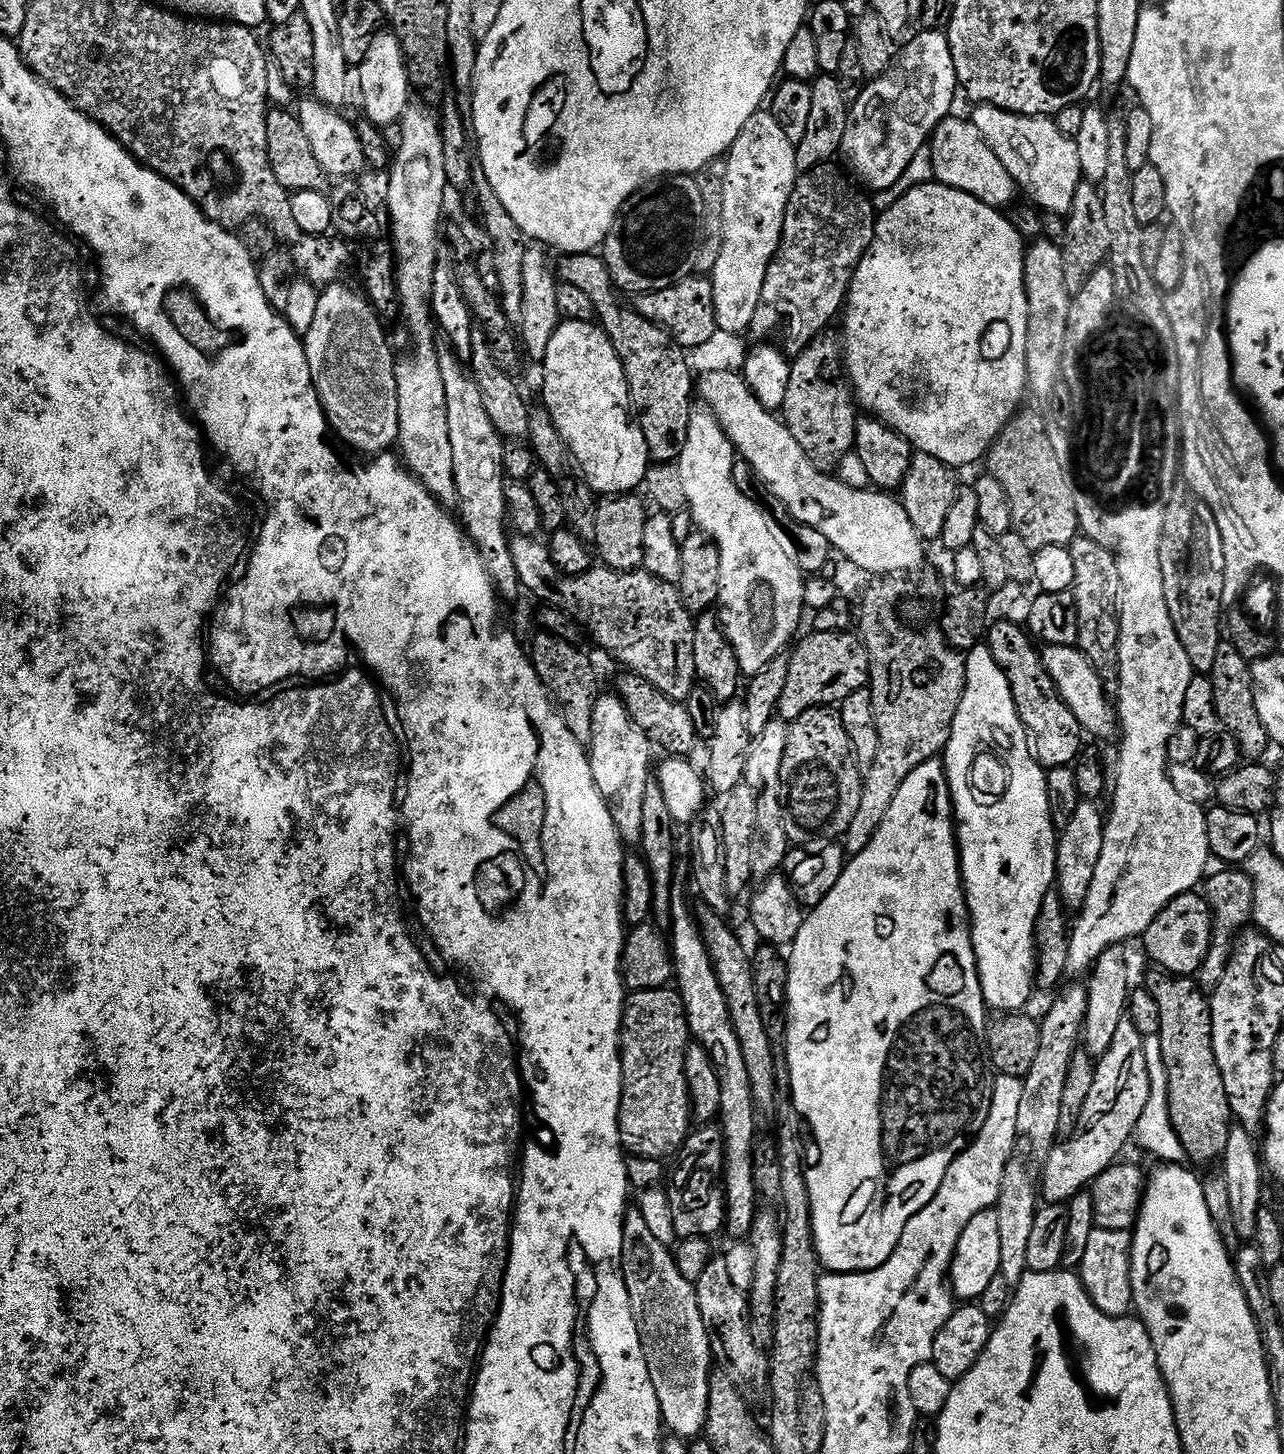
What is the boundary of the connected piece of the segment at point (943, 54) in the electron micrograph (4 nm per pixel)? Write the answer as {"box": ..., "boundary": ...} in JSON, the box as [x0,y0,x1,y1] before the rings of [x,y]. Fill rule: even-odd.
{"box":[840,29,960,193],"boundary":[[[923,29],[920,32],[905,48],[903,45],[888,74],[871,79],[861,89],[859,98],[849,107],[846,133],[840,152],[849,164],[847,167],[854,170],[857,176],[855,179],[861,185],[866,184],[871,189],[869,191],[875,193],[889,189],[898,182],[913,161],[914,154],[927,145],[941,121],[951,115],[956,92],[958,96],[960,87],[947,33],[939,29]]]}

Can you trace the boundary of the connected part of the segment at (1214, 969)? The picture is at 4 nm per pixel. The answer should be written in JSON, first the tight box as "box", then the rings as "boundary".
{"box":[1198,866,1256,994],"boundary":[[[1228,866],[1220,871],[1224,872],[1216,872],[1213,876],[1211,873],[1202,884],[1203,895],[1212,911],[1212,938],[1216,941],[1210,946],[1198,973],[1198,983],[1208,994],[1215,992],[1218,982],[1222,982],[1226,974],[1226,966],[1232,960],[1233,945],[1220,944],[1220,940],[1235,941],[1249,927],[1256,910],[1255,882],[1249,878],[1247,871],[1236,866]]]}

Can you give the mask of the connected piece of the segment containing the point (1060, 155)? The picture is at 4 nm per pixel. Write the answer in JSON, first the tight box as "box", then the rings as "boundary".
{"box":[970,104,1084,217],"boundary":[[[982,104],[973,109],[970,119],[974,126],[978,126],[978,134],[986,138],[990,150],[998,154],[1002,166],[1006,166],[1017,185],[1028,191],[1033,200],[1029,201],[1045,213],[1067,217],[1084,174],[1075,139],[1069,133],[1067,136],[1052,118],[1020,116],[993,104]]]}

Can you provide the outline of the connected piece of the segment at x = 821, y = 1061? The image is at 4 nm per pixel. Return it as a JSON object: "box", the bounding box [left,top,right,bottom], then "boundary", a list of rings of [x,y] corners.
{"box":[786,759,994,1273],"boundary":[[[943,759],[927,760],[898,786],[898,794],[894,794],[894,802],[890,802],[890,810],[886,810],[886,818],[882,818],[882,826],[878,826],[878,834],[857,856],[851,857],[845,863],[842,878],[838,878],[838,886],[822,898],[818,907],[811,909],[804,917],[802,930],[798,930],[798,938],[790,946],[788,961],[788,1003],[786,1005],[786,1043],[788,1046],[789,1074],[792,1076],[792,1101],[796,1104],[797,1110],[803,1117],[803,1123],[807,1131],[812,1131],[812,1136],[816,1139],[816,1152],[820,1157],[816,1160],[816,1165],[807,1169],[808,1189],[810,1190],[810,1202],[812,1203],[812,1225],[814,1226],[814,1238],[816,1239],[816,1249],[820,1255],[820,1263],[829,1273],[834,1272],[873,1272],[880,1268],[894,1254],[898,1242],[902,1238],[902,1230],[906,1230],[906,1222],[918,1214],[938,1194],[942,1186],[942,1178],[946,1178],[946,1170],[950,1170],[953,1162],[960,1157],[960,1153],[968,1147],[969,1143],[975,1140],[976,1135],[986,1126],[986,1114],[990,1114],[992,1105],[992,1081],[994,1079],[994,1069],[992,1066],[992,1053],[988,1051],[988,1026],[990,1023],[990,1009],[984,1002],[982,986],[980,985],[980,975],[976,969],[976,948],[972,944],[972,929],[970,927],[970,917],[968,914],[968,898],[964,895],[964,877],[960,875],[960,849],[958,847],[958,837],[956,835],[956,824],[954,823],[954,809],[952,807],[952,793],[948,790],[948,773],[944,770]]]}

